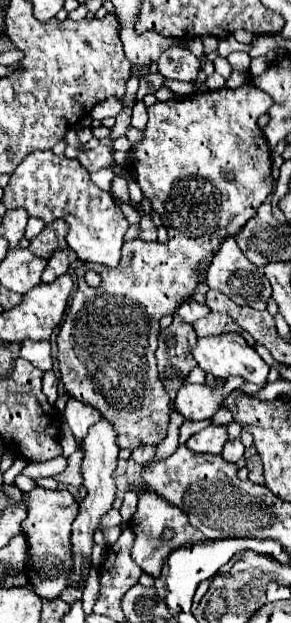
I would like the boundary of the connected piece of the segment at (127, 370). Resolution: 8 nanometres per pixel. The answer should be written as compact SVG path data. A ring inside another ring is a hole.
M243 84L235 90L205 90L181 100L155 102L147 108L149 122L143 140L131 148L127 170L143 190L145 198L151 200L153 210L161 214L163 226L169 230L169 244L163 246L159 242L141 240L125 242L119 266L109 268L85 262L75 270L77 292L57 336L61 382L73 398L91 404L107 418L117 432L119 448L135 450L143 444L159 444L167 436L171 408L155 358L159 320L173 314L185 296L197 288L197 264L203 258L209 260L211 252L221 246L227 234L239 234L245 222L257 214L257 208L271 194L275 186L271 176L271 150L257 126L257 118L265 114L271 104L271 98L263 90L257 90L253 84ZM87 270L101 274L101 288L93 290L85 284L83 274Z

